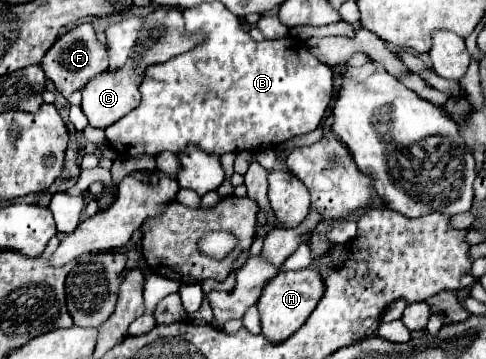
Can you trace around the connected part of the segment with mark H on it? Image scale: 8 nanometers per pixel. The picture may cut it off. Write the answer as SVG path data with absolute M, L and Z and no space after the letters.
M298 269L298 271L278 271L278 275L268 281L262 289L262 295L258 299L258 311L262 319L262 335L268 341L284 341L288 339L298 327L304 325L304 321L310 317L310 313L316 309L318 301L324 295L324 279L318 269Z

